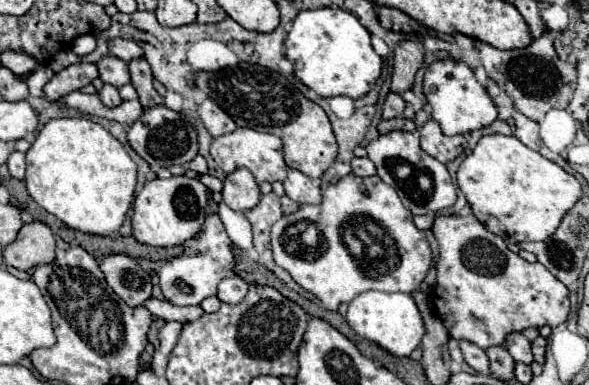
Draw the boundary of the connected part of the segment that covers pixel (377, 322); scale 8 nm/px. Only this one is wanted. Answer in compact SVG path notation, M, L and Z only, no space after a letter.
M366 291L358 295L346 313L348 325L366 341L376 343L394 357L410 357L410 353L420 345L424 335L424 323L420 311L408 293L382 293Z

